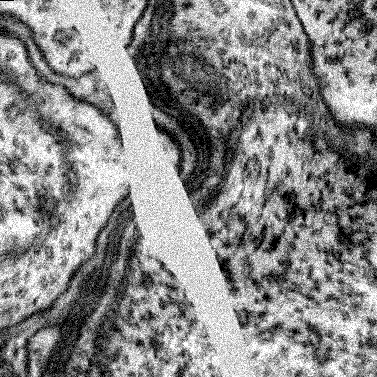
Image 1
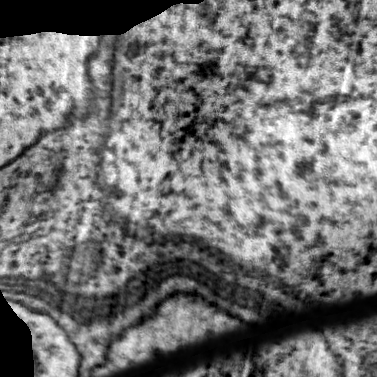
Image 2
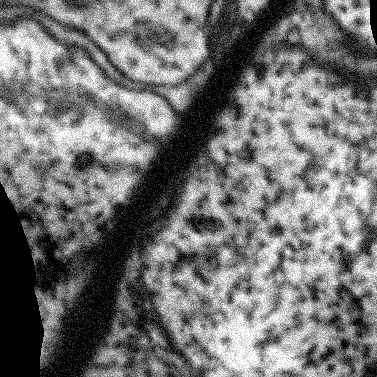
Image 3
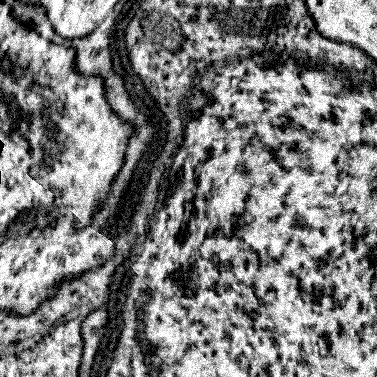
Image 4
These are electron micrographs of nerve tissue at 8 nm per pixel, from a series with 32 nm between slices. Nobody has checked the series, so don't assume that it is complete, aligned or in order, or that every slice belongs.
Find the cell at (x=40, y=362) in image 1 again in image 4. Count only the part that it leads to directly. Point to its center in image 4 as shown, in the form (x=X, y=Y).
(x=94, y=327)

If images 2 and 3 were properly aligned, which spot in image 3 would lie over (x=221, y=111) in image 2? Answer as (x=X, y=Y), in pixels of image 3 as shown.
(x=331, y=202)

